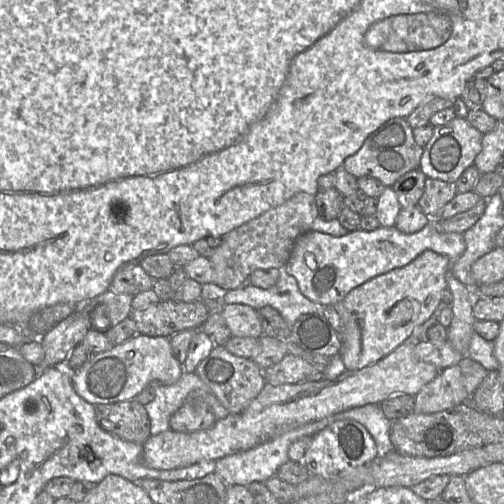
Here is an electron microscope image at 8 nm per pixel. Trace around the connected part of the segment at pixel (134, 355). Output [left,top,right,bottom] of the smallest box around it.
[70,334,184,405]

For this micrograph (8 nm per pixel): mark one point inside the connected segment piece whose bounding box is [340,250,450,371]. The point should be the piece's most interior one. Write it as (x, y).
(379, 315)

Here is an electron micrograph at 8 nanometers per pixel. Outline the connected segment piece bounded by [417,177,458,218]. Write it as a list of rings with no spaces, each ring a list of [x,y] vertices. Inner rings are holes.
[[[427,177],[424,193],[417,206],[430,218],[437,218],[440,210],[452,200],[457,189],[455,183],[448,183],[438,179]]]

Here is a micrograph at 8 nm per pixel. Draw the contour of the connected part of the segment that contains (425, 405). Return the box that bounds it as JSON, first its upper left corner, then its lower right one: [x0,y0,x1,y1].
[413,356,488,414]

